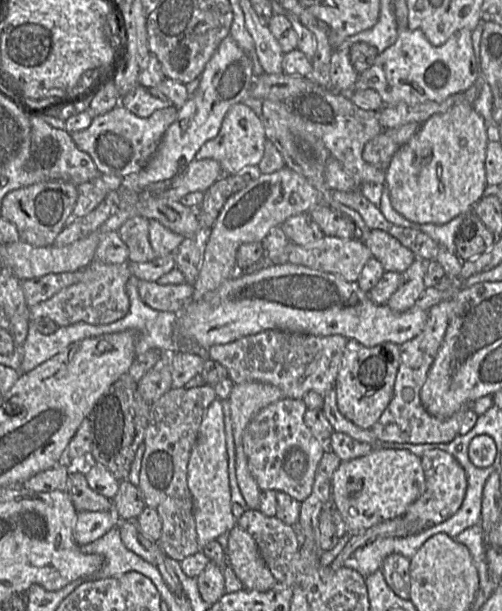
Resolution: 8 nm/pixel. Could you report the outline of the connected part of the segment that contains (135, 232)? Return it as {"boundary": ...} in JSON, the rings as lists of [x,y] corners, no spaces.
{"boundary":[[[134,216],[119,228],[118,234],[129,249],[128,262],[145,263],[156,258],[149,240],[149,219]]]}

